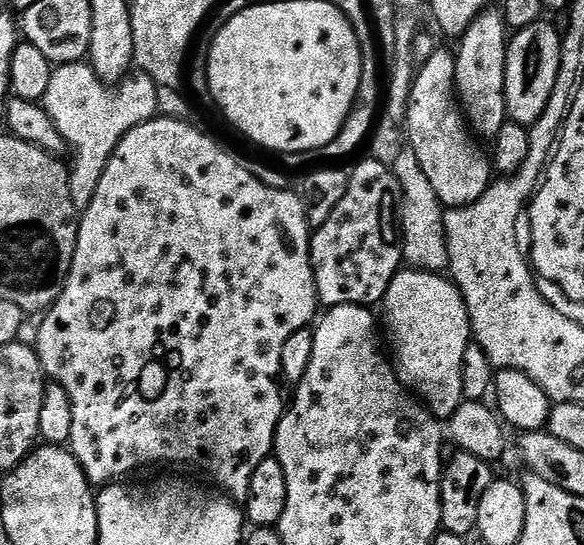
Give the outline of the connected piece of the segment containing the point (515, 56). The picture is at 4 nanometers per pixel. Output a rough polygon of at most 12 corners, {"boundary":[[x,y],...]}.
{"boundary":[[536,22],[510,37],[507,115],[533,126],[563,62],[561,32]]}

